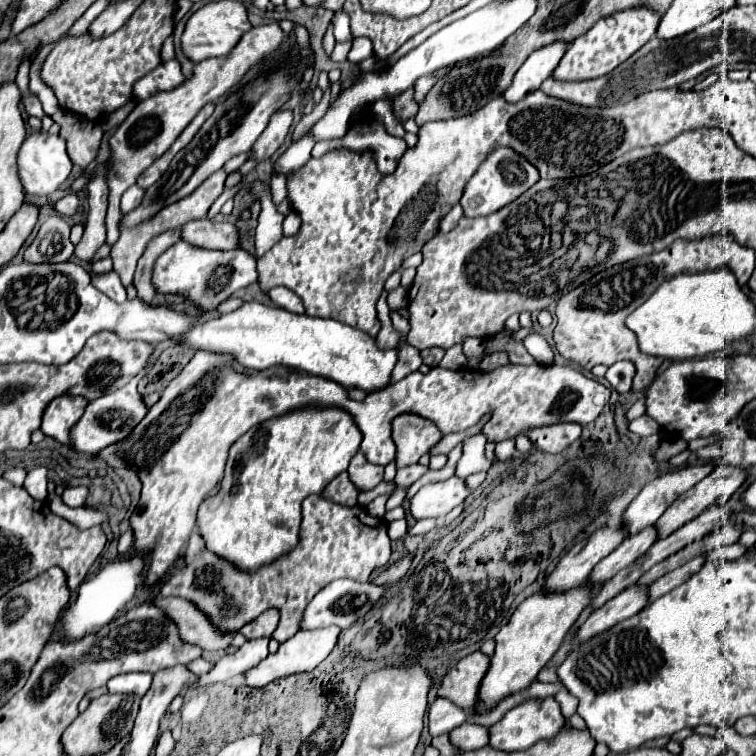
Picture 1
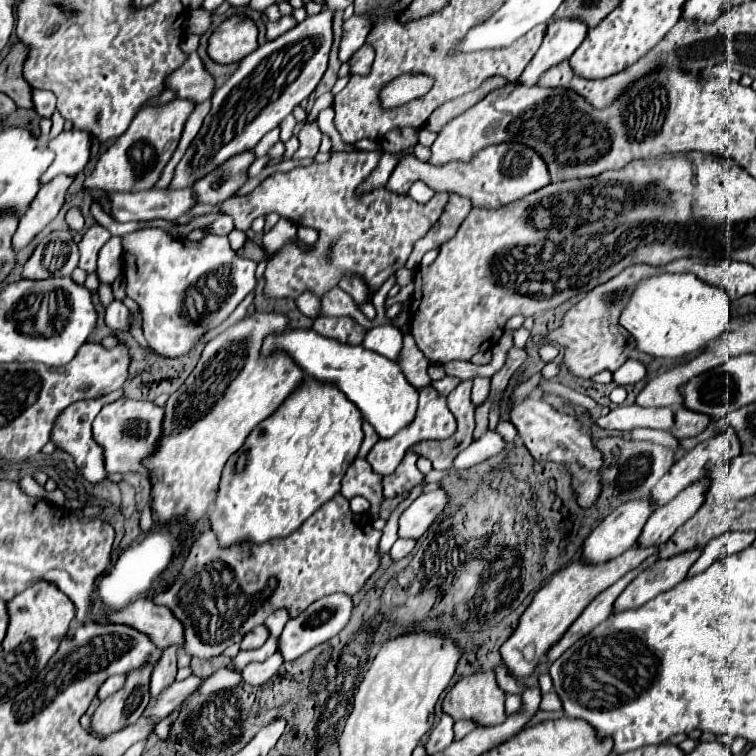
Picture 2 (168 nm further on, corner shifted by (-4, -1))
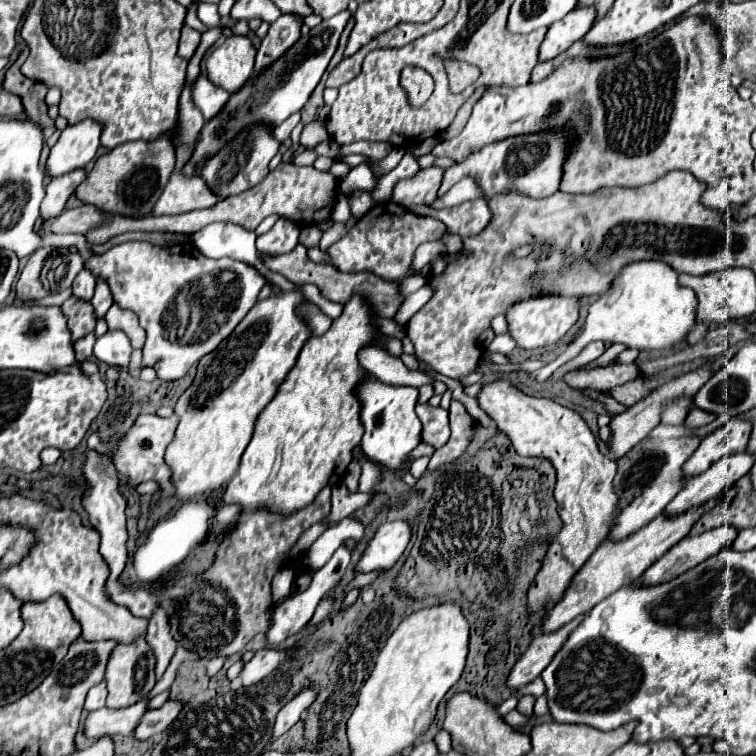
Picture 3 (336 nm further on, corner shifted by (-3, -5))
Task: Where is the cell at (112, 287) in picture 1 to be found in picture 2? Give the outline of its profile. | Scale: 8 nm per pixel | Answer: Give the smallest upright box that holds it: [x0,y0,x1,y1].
[104,299,130,333]

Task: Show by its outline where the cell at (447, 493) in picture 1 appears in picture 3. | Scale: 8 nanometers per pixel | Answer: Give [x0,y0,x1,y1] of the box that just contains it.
[357,519,413,573]

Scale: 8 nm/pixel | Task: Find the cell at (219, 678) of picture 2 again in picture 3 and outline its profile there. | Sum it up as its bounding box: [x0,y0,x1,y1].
[135,701,185,739]

